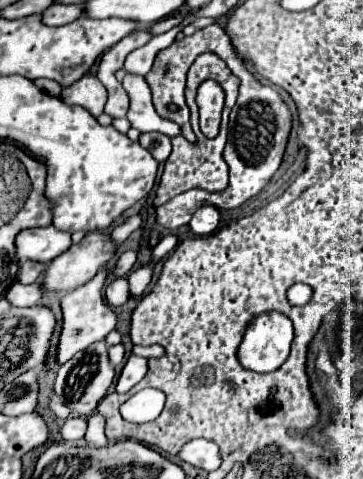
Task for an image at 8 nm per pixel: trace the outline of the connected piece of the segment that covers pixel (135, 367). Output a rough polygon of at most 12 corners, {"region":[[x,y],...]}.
{"region":[[130,356],[118,378],[116,392],[124,394],[148,372],[148,360]]}

